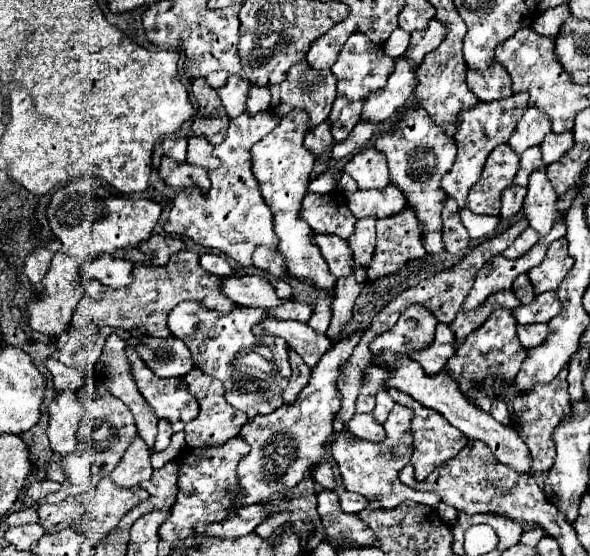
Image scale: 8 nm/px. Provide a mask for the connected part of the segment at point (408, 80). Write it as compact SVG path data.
M398 57L394 71L386 81L386 87L370 95L370 99L366 101L362 119L388 121L396 111L402 109L402 105L408 103L408 99L414 95L416 85L418 85L418 79L416 79L414 61L406 57Z

